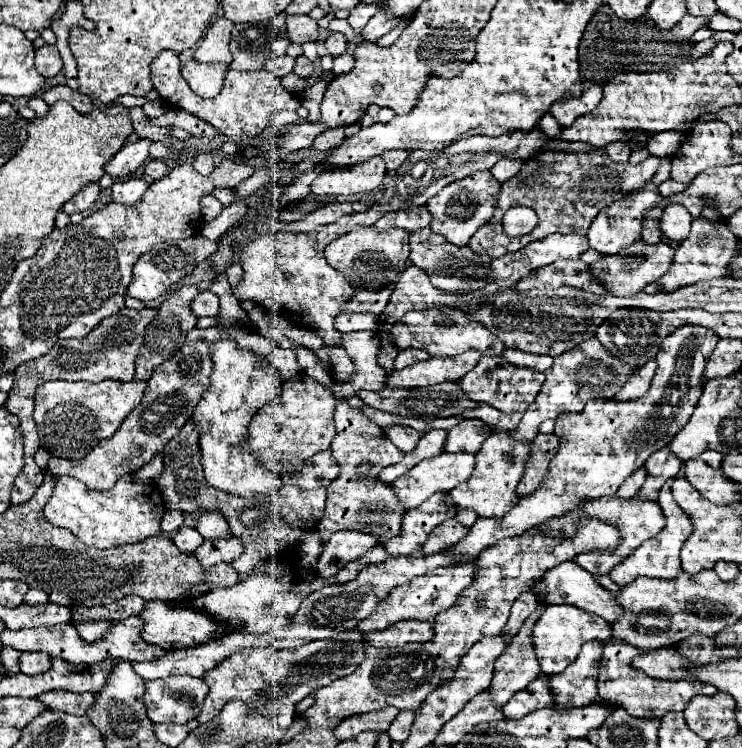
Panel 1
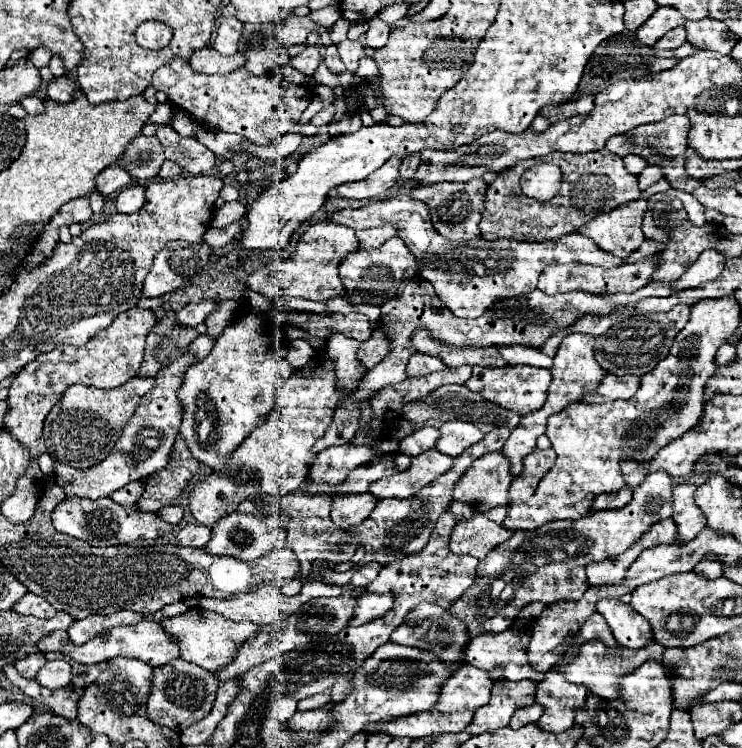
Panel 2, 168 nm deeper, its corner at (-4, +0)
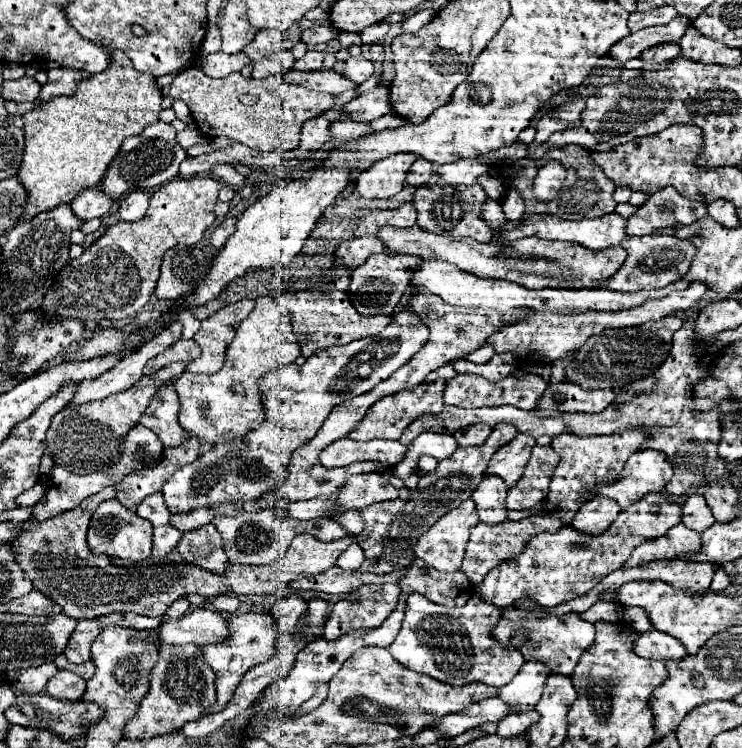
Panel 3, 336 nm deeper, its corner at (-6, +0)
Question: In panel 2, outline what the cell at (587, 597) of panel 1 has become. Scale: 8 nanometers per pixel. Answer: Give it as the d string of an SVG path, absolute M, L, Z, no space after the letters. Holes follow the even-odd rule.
M605 598L597 602L597 612L603 614L615 634L615 640L625 648L645 648L655 640L653 630L649 630L649 622L645 622L645 618L641 618L641 614L637 614L629 604Z

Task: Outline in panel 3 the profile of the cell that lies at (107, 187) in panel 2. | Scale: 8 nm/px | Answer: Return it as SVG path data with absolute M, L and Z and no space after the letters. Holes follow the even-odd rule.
M93 186L93 188L85 188L81 190L75 200L71 202L71 208L75 210L75 214L79 214L79 218L85 222L89 218L99 218L103 214L107 214L111 208L113 208L113 200L99 188L99 186Z

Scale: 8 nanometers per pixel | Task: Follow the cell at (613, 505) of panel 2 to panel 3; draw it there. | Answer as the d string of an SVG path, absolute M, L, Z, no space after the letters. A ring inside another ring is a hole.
M595 496L587 502L587 506L583 506L583 510L579 510L579 514L575 514L571 526L587 534L601 534L603 530L607 530L607 526L611 526L619 512L621 506L617 502L605 496Z

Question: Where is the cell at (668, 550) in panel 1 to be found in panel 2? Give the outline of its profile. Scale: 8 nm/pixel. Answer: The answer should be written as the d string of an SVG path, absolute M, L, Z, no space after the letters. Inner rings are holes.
M679 484L673 488L673 520L677 524L679 542L693 540L703 528L705 528L705 516L701 510L697 510L697 504L693 502L697 486L693 484Z

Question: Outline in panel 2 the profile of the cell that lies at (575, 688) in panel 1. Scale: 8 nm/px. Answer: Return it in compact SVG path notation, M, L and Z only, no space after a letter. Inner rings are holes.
M547 672L537 684L535 702L543 706L543 716L537 726L545 732L565 732L573 726L575 712L585 704L587 690L567 682L557 672Z

